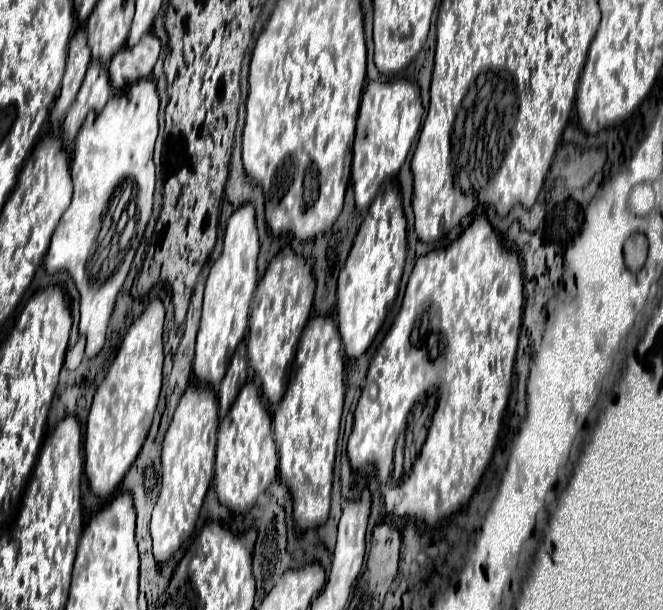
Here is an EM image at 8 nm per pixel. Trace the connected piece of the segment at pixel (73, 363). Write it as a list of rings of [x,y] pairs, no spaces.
[[[80,337],[78,343],[72,349],[68,349],[68,353],[66,353],[66,367],[68,369],[76,369],[80,365],[82,357],[84,357],[84,337]]]

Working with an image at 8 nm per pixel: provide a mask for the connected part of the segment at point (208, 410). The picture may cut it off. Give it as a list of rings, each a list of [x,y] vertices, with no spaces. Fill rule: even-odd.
[[[188,387],[180,397],[172,423],[162,441],[162,487],[152,511],[150,533],[154,557],[164,563],[194,531],[204,495],[214,475],[214,451],[218,429],[218,401],[206,387]]]

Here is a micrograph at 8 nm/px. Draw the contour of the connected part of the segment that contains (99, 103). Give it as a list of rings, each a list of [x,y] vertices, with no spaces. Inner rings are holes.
[[[92,61],[86,71],[82,89],[78,91],[78,97],[72,103],[72,107],[64,119],[64,125],[62,125],[62,137],[64,137],[66,147],[72,145],[88,111],[100,113],[104,109],[104,105],[110,97],[110,91],[112,91],[112,85],[110,85],[106,65],[100,61]]]

